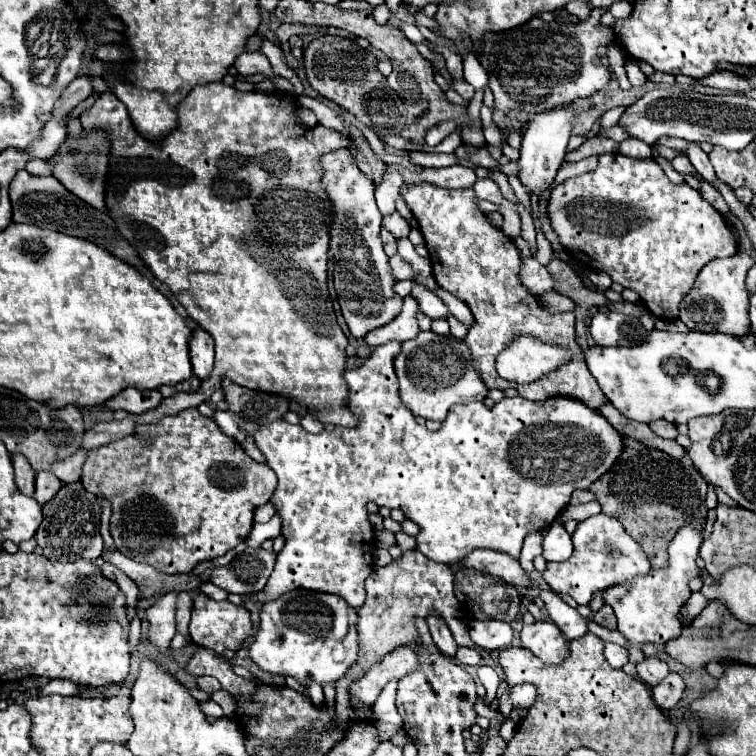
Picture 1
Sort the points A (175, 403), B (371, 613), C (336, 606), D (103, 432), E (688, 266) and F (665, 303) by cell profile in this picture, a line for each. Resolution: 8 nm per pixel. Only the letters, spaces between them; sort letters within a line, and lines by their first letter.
A D
B
C
E F

